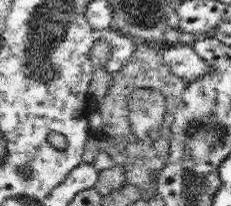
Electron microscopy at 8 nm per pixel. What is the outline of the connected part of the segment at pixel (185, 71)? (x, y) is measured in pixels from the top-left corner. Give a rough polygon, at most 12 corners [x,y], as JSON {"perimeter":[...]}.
{"perimeter":[[168,45],[163,62],[188,82],[205,79],[213,65],[189,45]]}

